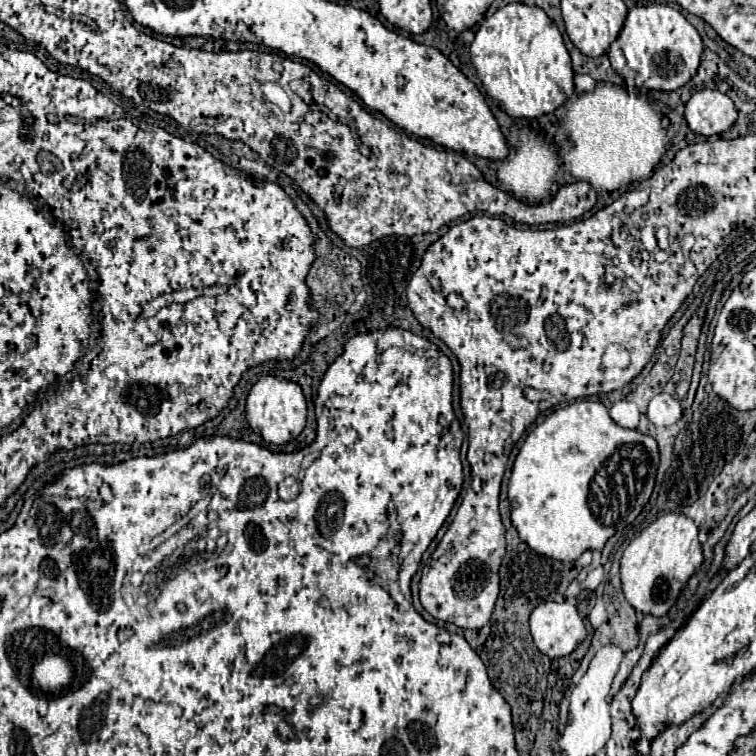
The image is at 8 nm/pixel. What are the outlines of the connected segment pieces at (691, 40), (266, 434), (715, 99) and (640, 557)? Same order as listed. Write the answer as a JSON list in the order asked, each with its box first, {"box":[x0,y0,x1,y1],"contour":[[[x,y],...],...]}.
[{"box":[608,4,702,95],"contour":[[[644,4],[628,12],[620,36],[608,50],[608,58],[612,68],[624,78],[629,94],[642,95],[642,88],[670,92],[684,86],[696,74],[702,50],[700,34],[676,8],[668,4]]]},{"box":[246,376,306,444],"contour":[[[260,376],[246,398],[246,420],[270,444],[286,444],[298,438],[306,426],[306,398],[300,384],[282,376]]]},{"box":[684,90,738,136],"contour":[[[698,90],[686,102],[684,116],[690,130],[712,136],[728,130],[736,122],[738,110],[726,94],[718,90]]]},{"box":[620,514,704,618],"contour":[[[664,514],[636,536],[622,554],[620,574],[624,596],[634,610],[662,618],[674,606],[682,588],[696,574],[702,562],[704,556],[696,524],[684,514]]]}]

